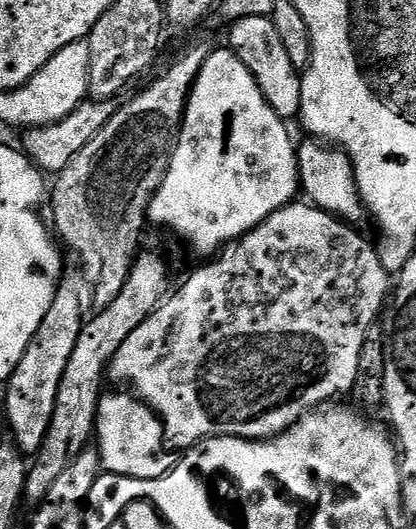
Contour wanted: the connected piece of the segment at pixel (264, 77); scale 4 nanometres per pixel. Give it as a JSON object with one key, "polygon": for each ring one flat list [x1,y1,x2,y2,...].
{"polygon":[[253,17,233,22,230,28,228,48,238,56,240,63,252,71,252,79,256,79,256,87,268,99,268,107,276,111,284,119,297,118,302,111,302,79,300,71,288,59,288,51,276,32,276,27,269,17]]}

